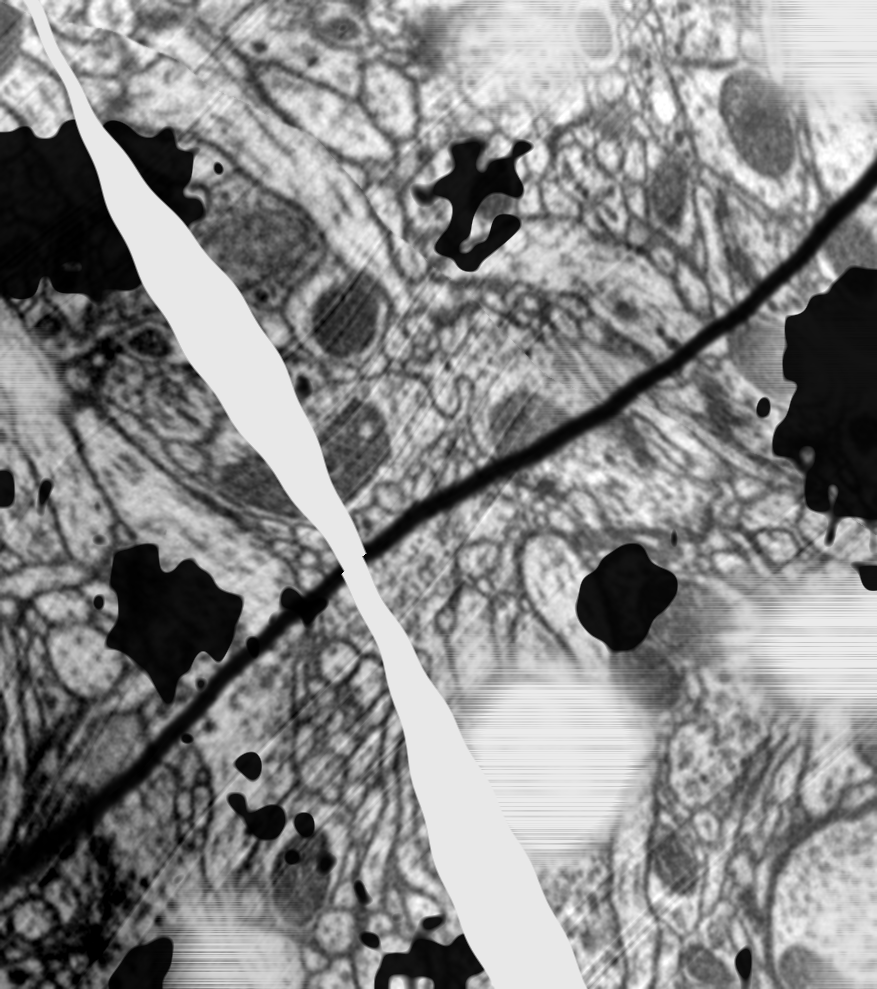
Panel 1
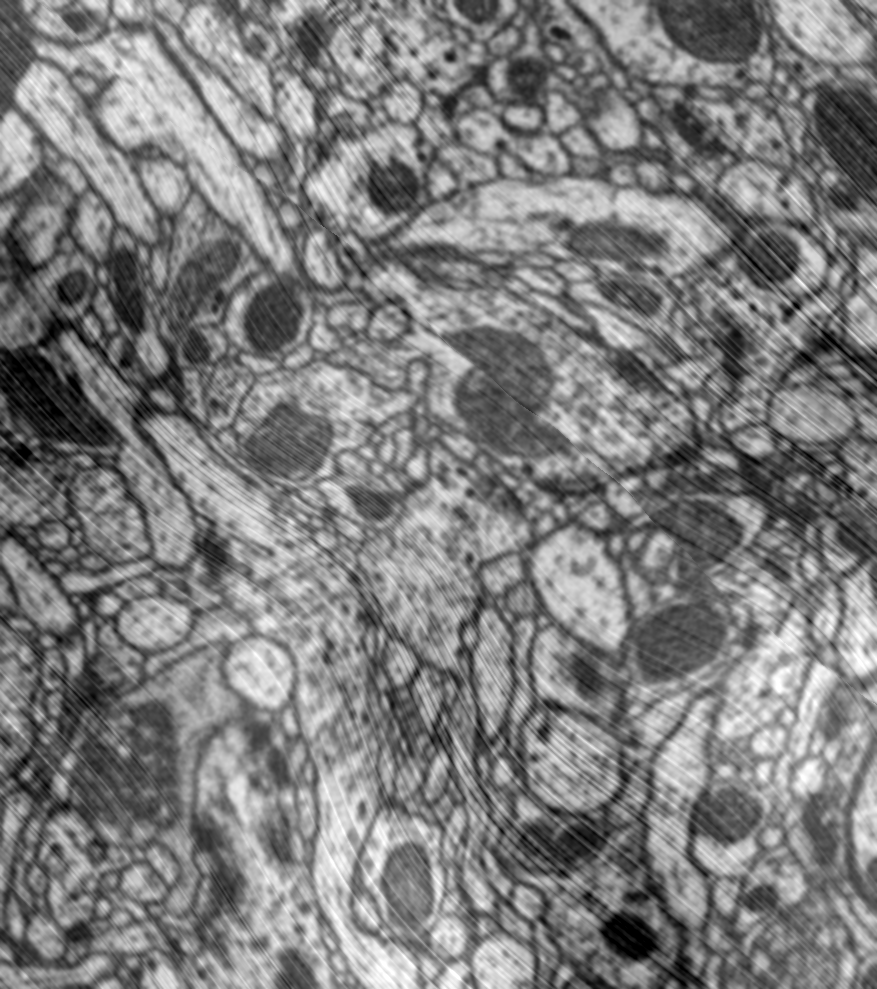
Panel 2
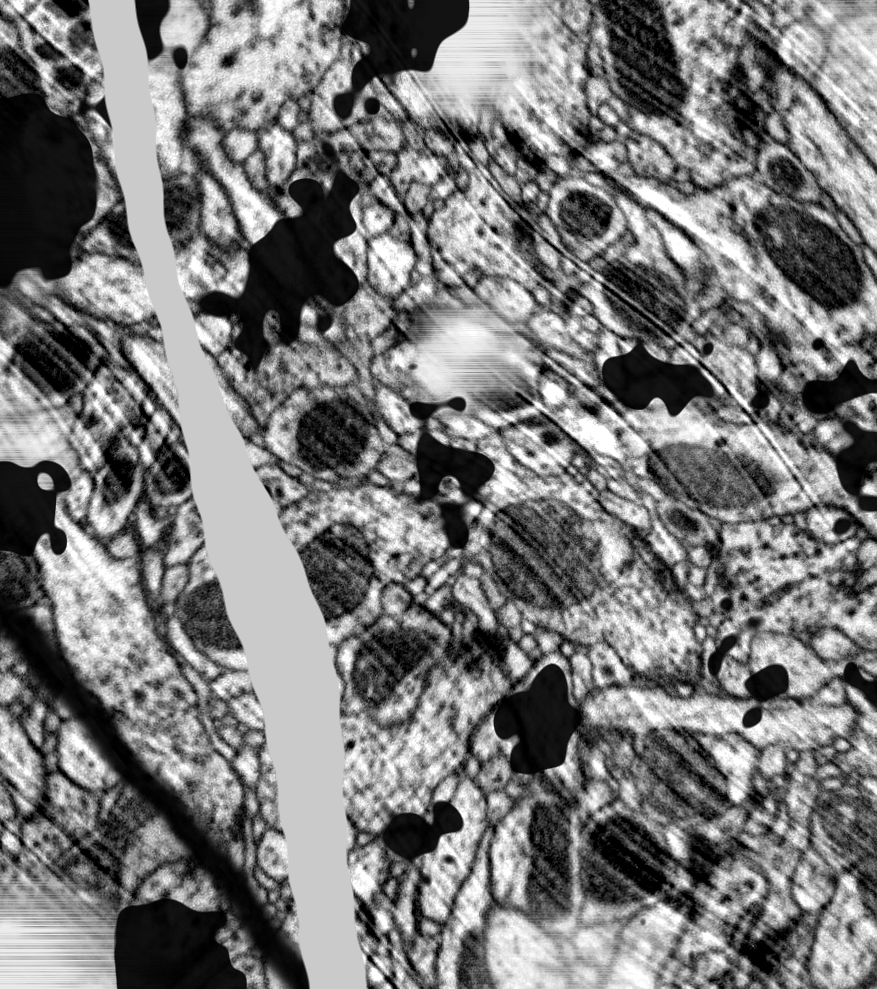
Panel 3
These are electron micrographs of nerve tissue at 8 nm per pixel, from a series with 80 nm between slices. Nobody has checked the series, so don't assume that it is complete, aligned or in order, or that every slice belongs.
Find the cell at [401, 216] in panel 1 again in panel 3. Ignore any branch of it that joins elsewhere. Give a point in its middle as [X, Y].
[403, 418]

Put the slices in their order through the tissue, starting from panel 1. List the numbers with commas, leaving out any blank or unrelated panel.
1, 2, 3

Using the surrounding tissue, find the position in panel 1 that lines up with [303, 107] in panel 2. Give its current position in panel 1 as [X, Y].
[409, 100]

